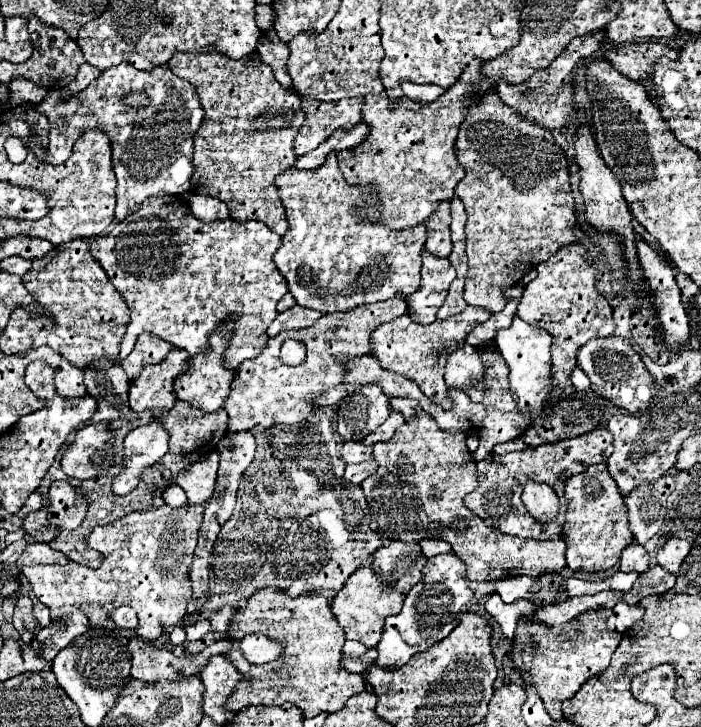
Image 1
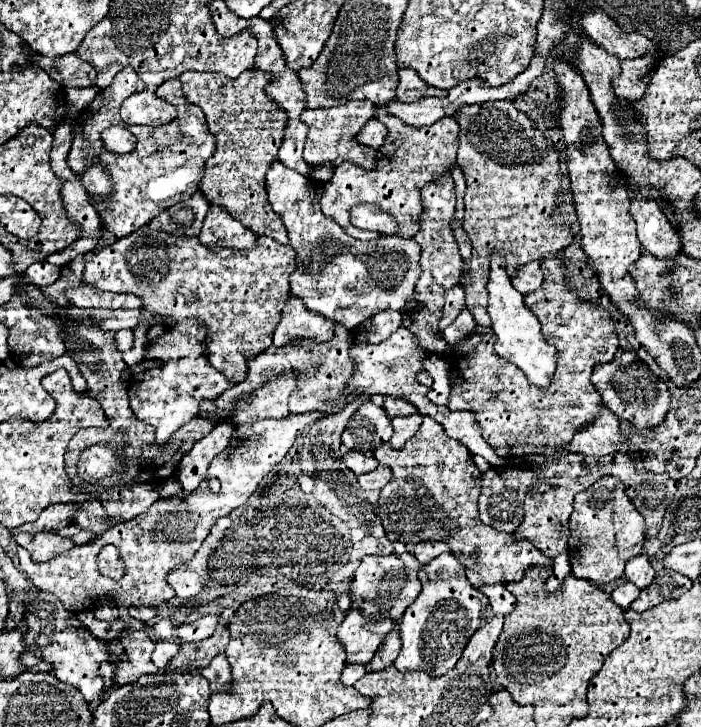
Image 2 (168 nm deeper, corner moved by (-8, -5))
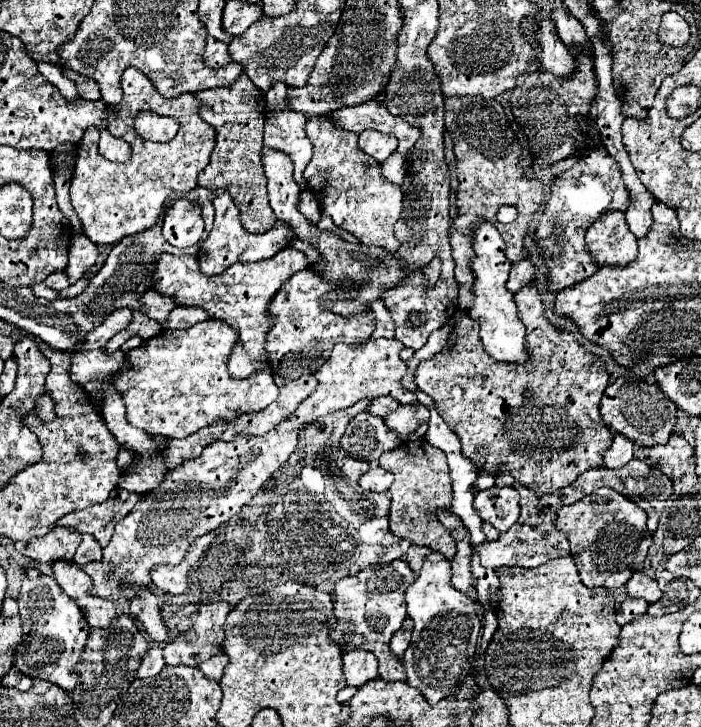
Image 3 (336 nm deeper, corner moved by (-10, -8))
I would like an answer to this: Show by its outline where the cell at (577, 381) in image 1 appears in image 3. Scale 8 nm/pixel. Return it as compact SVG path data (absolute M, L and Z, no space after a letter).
M614 433L612 445L604 451L604 467L616 469L616 467L628 463L634 457L632 451L634 451L634 443L630 443L624 435Z

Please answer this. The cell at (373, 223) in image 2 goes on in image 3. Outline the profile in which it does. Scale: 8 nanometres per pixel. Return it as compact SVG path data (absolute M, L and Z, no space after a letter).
M320 115L306 121L306 135L314 145L314 157L304 169L304 177L320 207L340 229L354 233L364 245L382 245L396 251L400 241L394 237L394 223L400 217L404 195L398 185L382 177L380 163L358 149L358 133L340 129L334 119Z

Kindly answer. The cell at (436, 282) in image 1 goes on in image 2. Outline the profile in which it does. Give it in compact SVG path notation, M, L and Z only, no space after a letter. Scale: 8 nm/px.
M454 286L452 290L446 292L446 304L444 304L444 314L440 320L440 330L448 328L456 316L462 312L464 308L464 290L460 286Z

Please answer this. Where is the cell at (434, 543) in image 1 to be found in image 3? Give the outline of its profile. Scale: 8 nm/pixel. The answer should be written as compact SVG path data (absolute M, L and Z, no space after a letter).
M410 545L410 547L408 547L406 559L408 559L408 565L412 567L414 573L420 571L420 567L422 567L422 563L424 563L424 557L426 557L428 553L432 553L428 547L418 547L418 545Z

